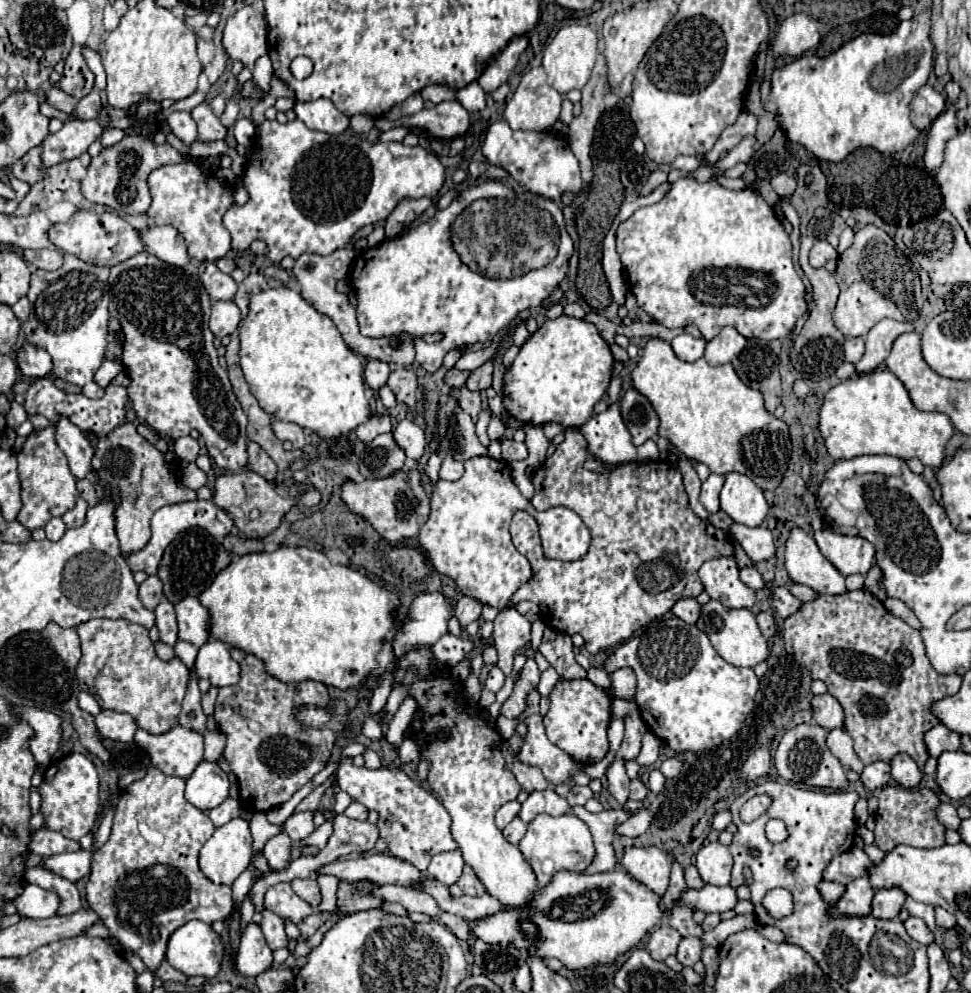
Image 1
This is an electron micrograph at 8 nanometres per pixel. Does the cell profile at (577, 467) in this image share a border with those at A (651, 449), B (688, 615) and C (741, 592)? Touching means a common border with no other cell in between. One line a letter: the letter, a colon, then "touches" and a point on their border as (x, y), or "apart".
A: touches (634, 461)
B: touches (681, 599)
C: touches (706, 561)

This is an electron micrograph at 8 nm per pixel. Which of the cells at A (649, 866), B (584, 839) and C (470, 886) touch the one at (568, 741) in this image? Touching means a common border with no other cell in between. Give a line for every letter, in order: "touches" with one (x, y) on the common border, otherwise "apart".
A: apart
B: apart
C: apart

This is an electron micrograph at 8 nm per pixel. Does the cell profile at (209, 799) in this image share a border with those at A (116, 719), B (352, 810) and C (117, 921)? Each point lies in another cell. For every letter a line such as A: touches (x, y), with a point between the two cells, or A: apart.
A: apart
B: apart
C: touches (189, 801)

